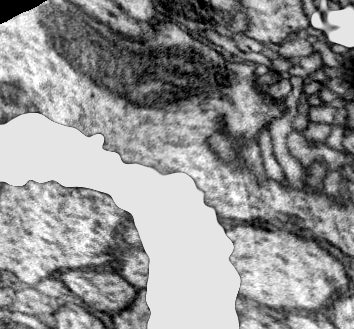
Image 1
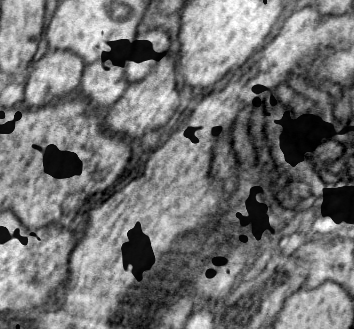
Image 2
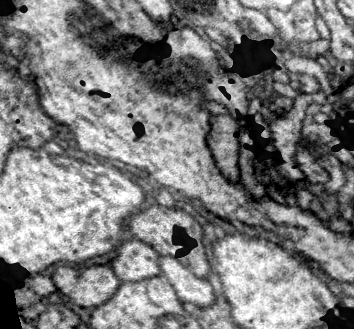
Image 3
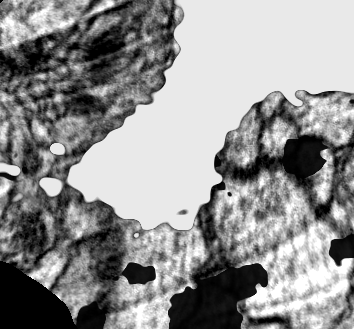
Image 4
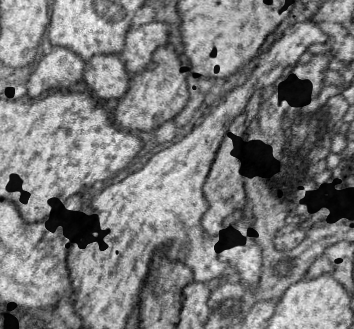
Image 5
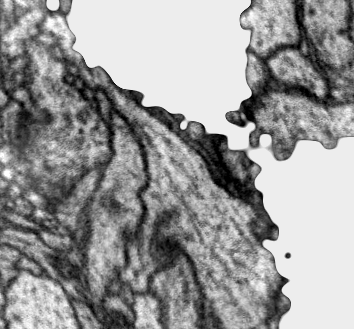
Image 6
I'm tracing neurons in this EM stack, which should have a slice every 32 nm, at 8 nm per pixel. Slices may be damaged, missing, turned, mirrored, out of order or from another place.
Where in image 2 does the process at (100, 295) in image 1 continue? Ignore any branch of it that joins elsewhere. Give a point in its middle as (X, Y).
(56, 74)

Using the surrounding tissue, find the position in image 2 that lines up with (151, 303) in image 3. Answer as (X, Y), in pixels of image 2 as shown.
(108, 33)

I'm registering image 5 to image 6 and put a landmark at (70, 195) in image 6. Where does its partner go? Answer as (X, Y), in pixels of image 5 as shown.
(272, 198)

